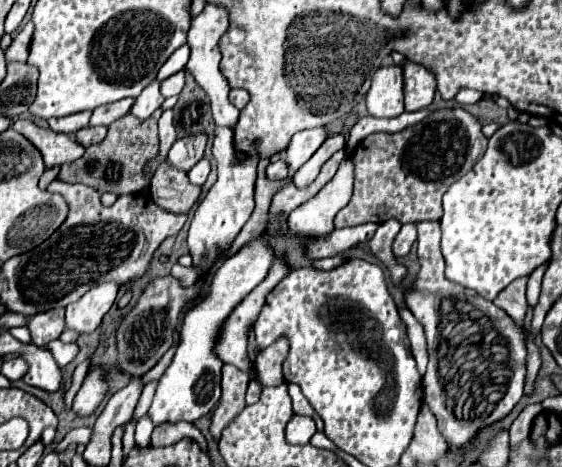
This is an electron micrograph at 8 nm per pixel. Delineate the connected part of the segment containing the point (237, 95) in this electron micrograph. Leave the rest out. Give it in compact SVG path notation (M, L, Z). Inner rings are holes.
M235 88L235 90L231 90L229 92L229 100L231 100L231 104L233 106L237 106L239 110L249 102L249 94L245 92L245 90L239 90L239 88Z

